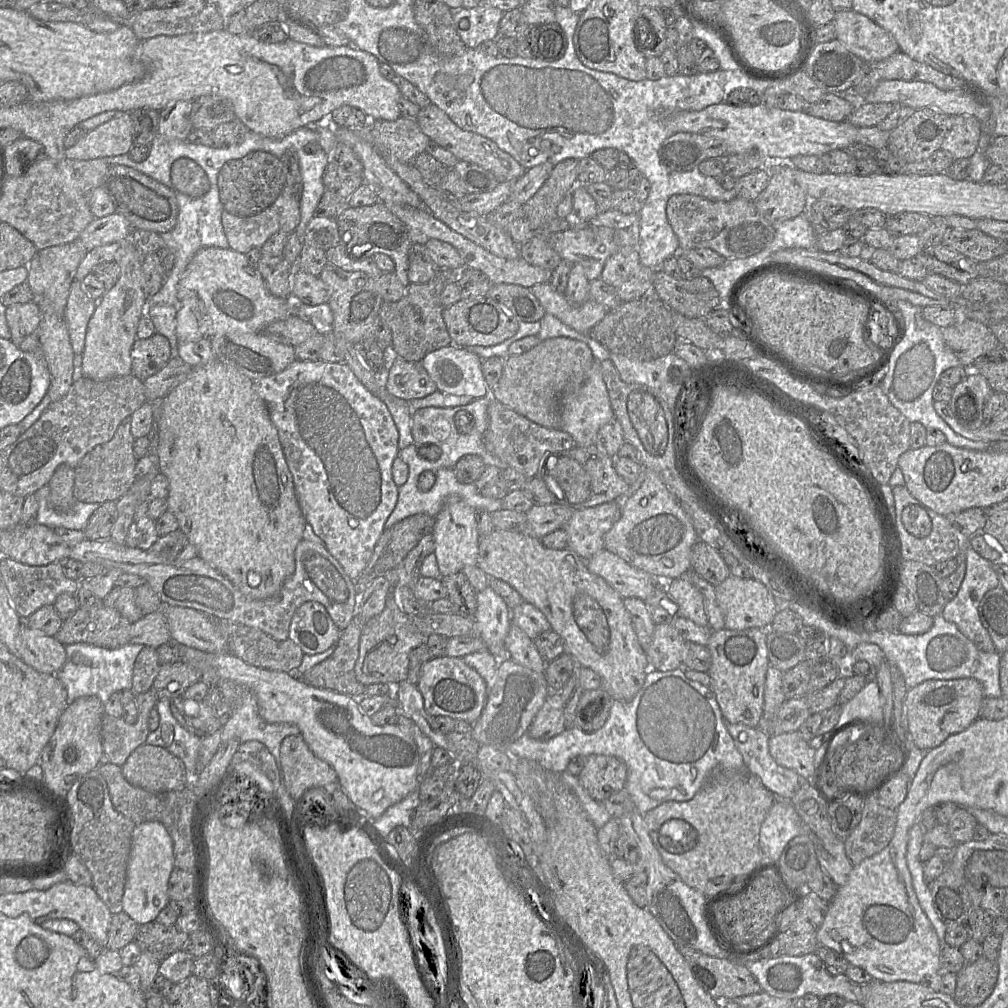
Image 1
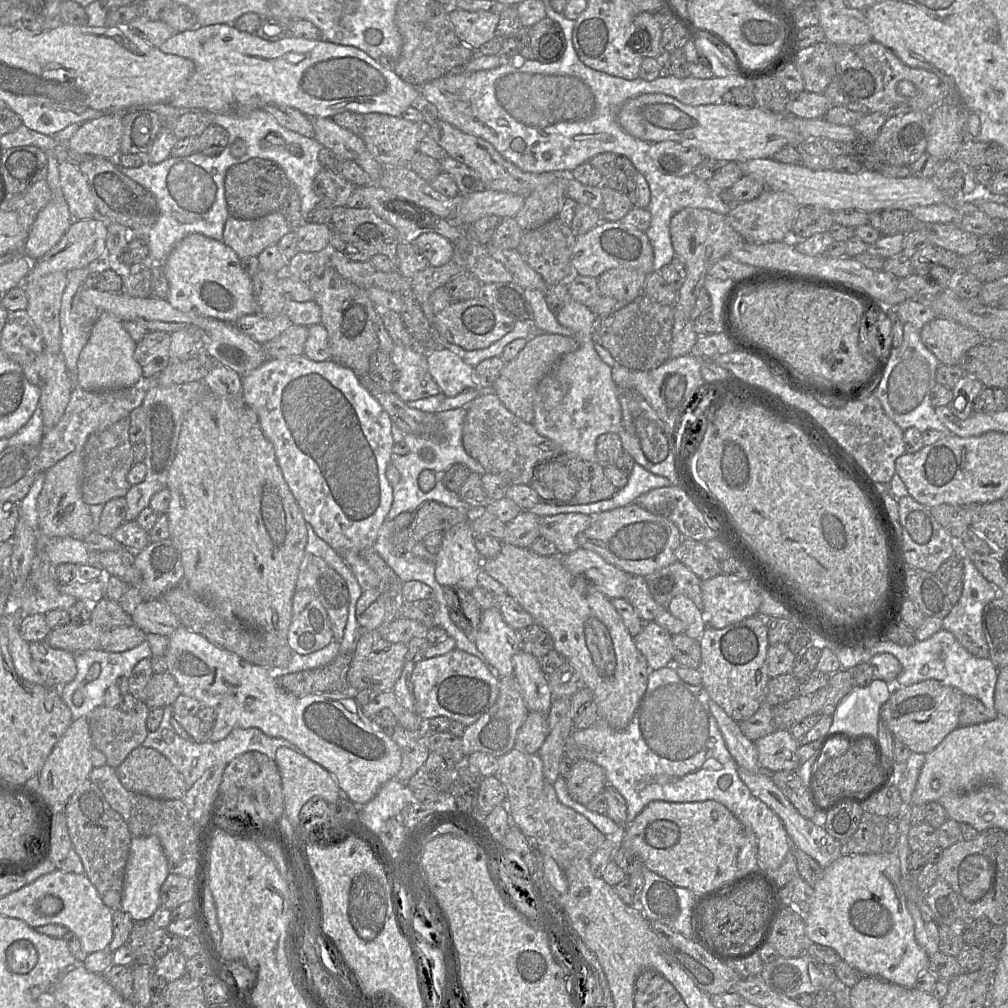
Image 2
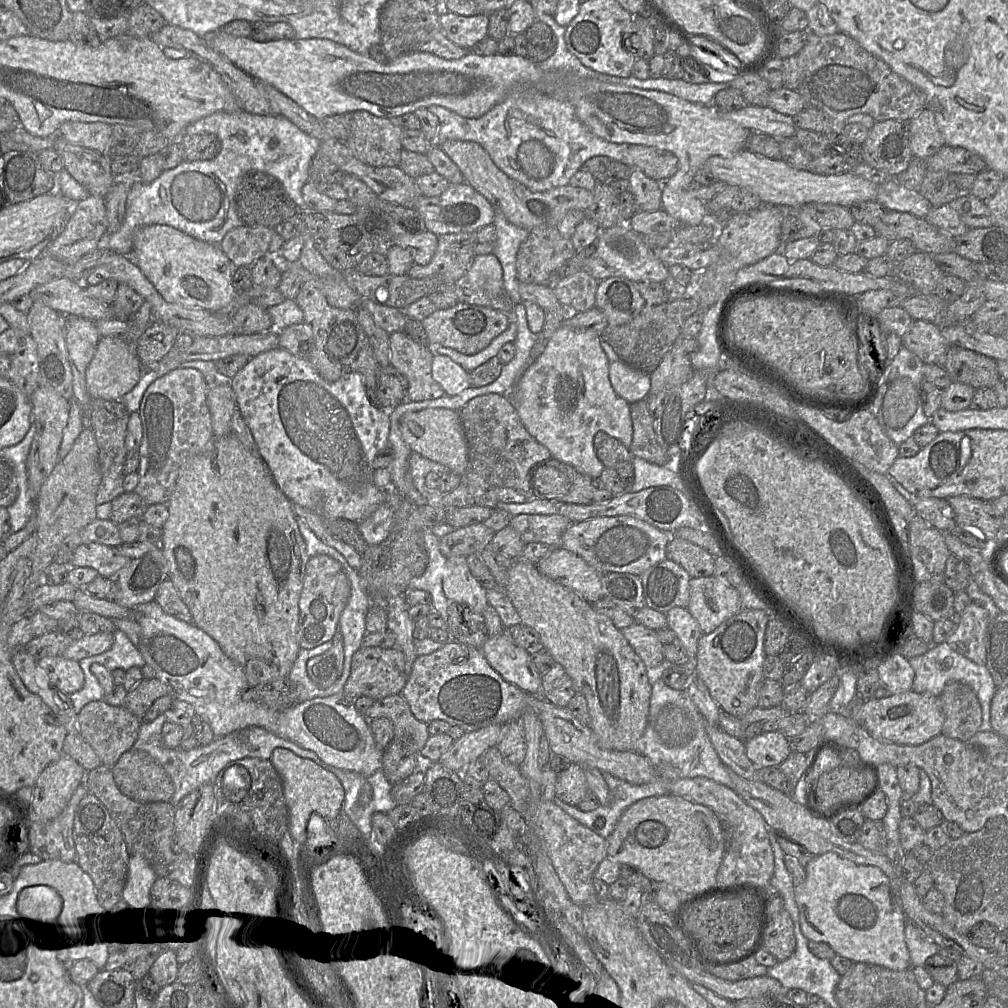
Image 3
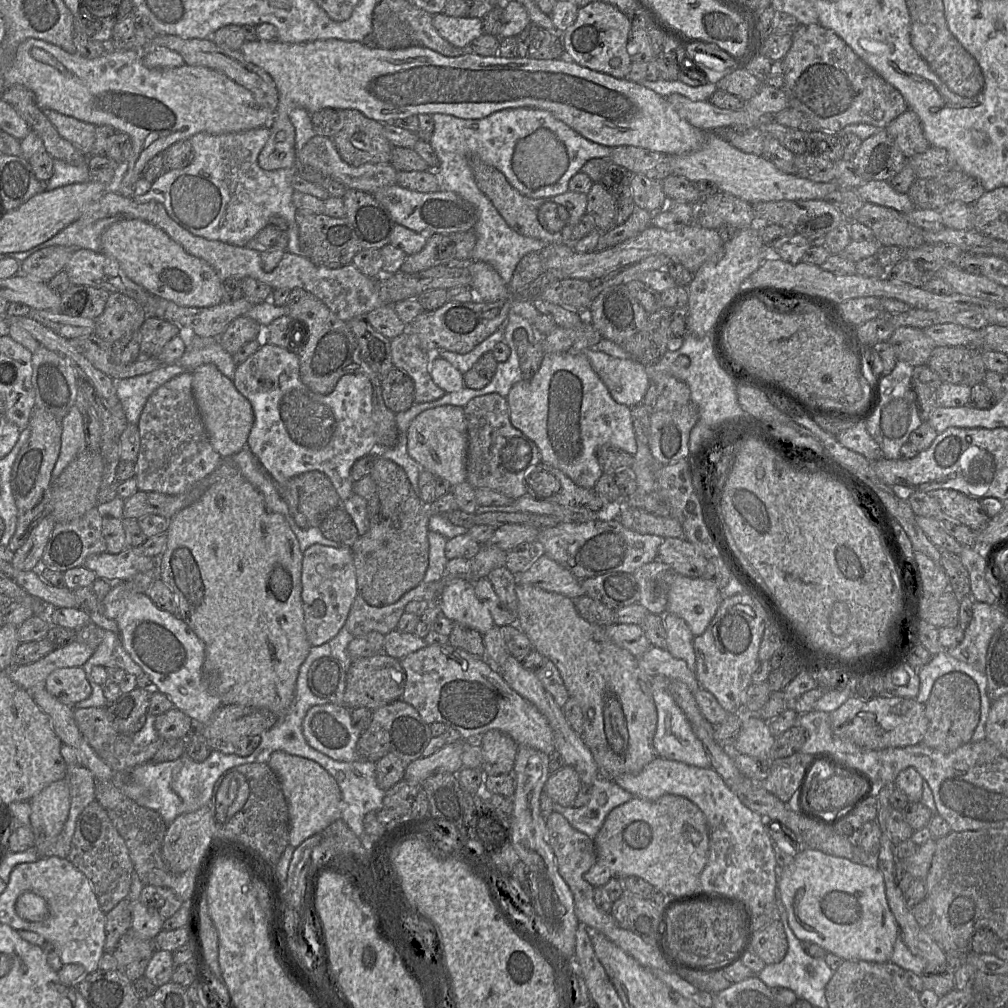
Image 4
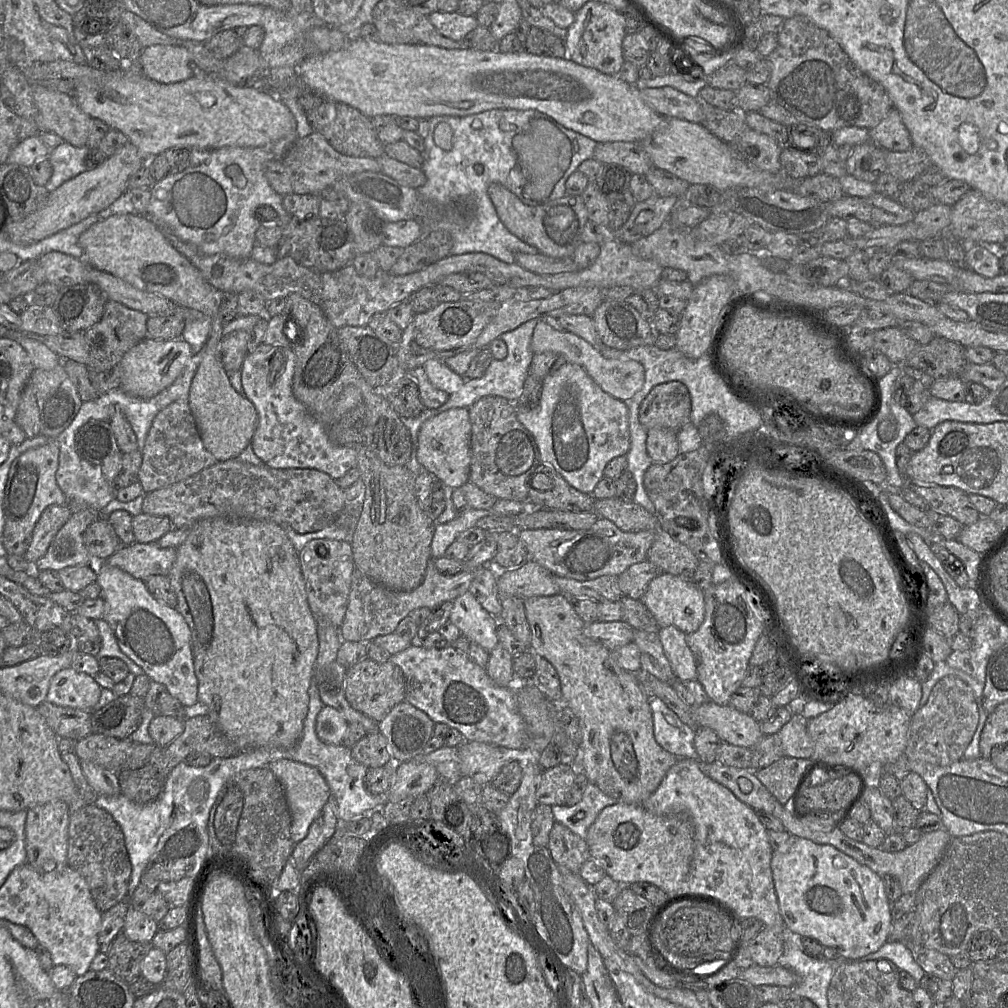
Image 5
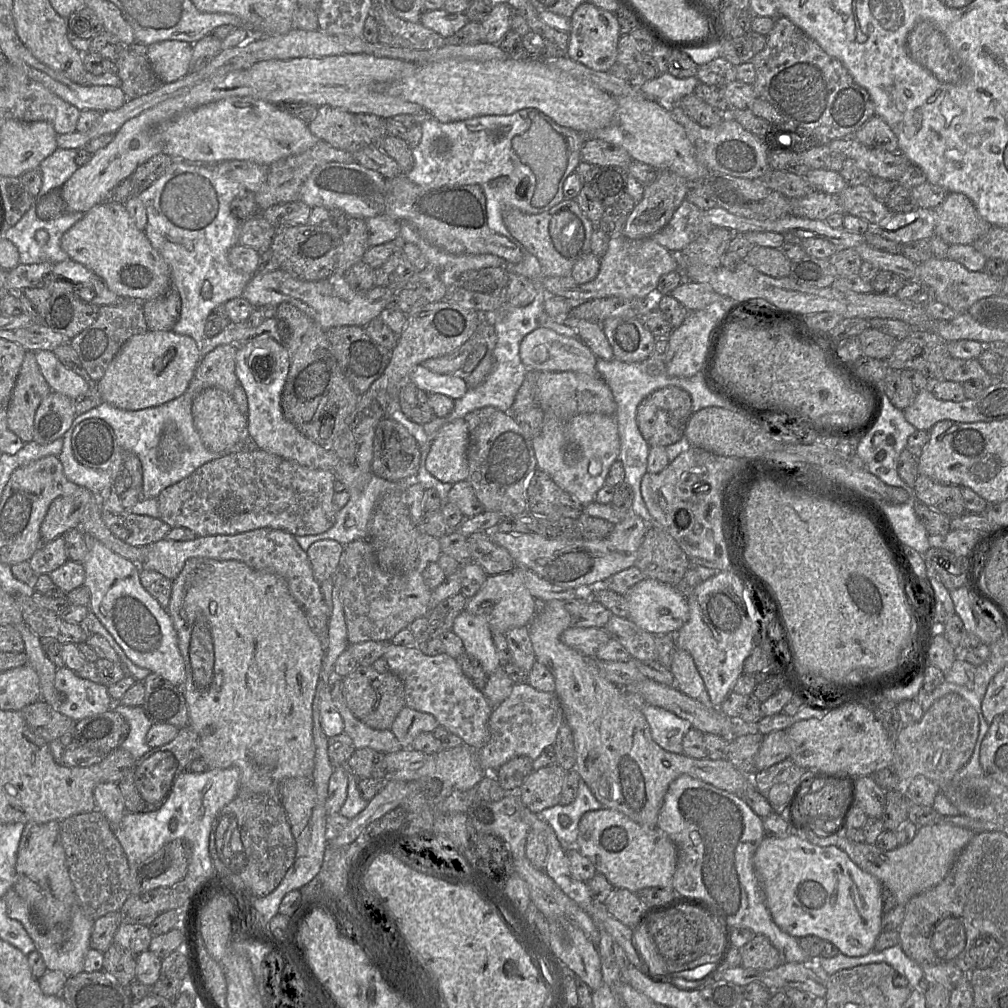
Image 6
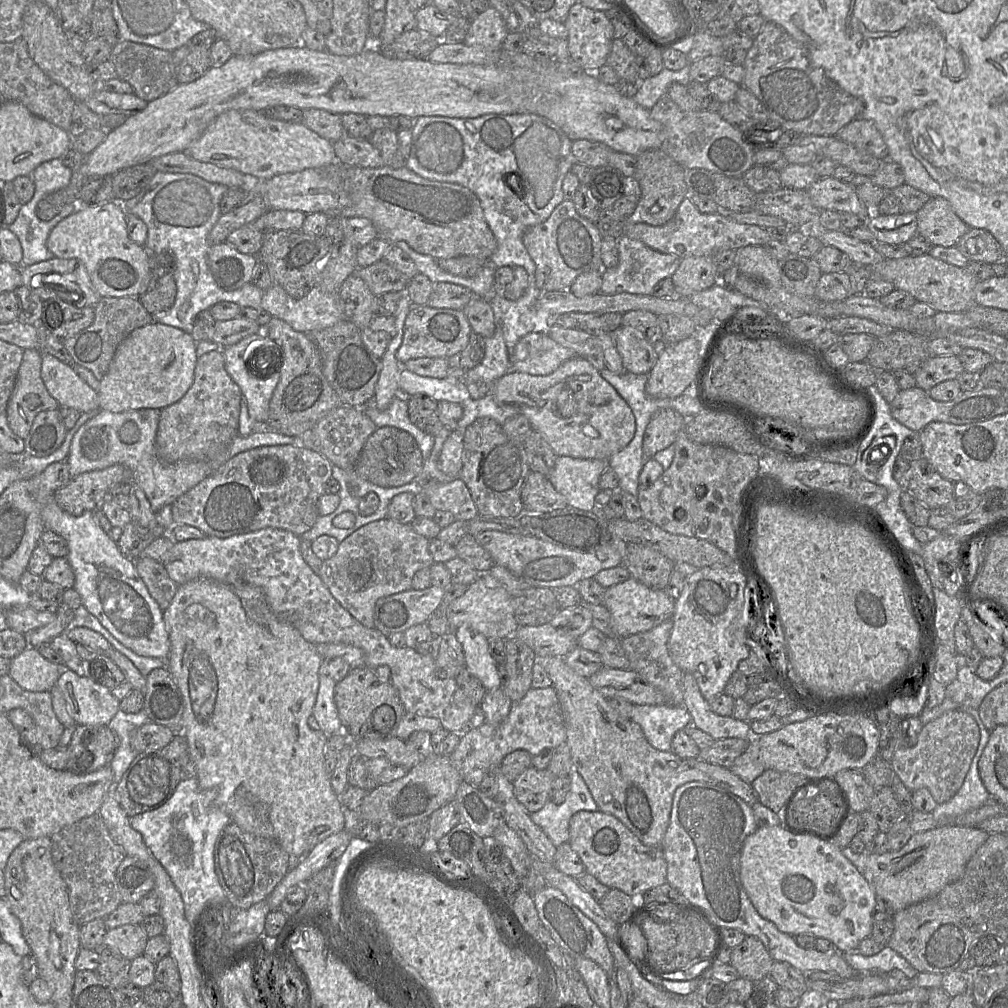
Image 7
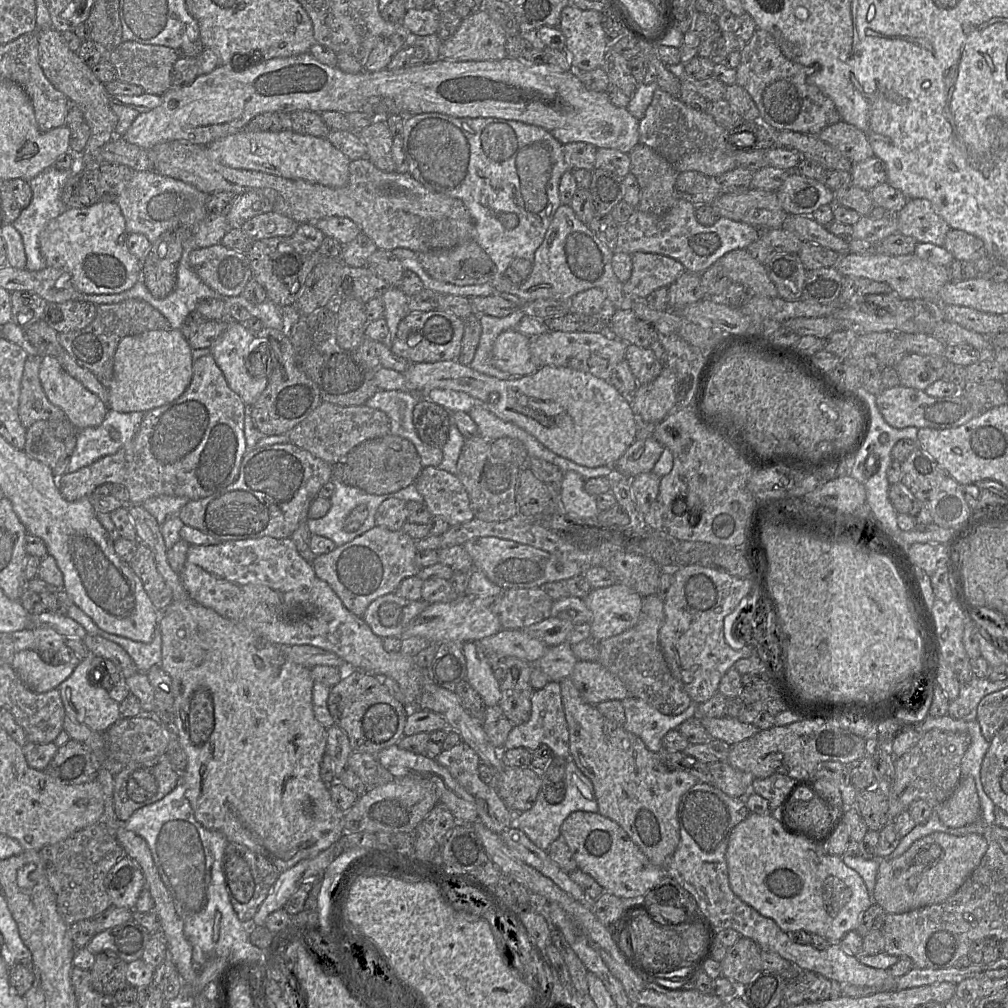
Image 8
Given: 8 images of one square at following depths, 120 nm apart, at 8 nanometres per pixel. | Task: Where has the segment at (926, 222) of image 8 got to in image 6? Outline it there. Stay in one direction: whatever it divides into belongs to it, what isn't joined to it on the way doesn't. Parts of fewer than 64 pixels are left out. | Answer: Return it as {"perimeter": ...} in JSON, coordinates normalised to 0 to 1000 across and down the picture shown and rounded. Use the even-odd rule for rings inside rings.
{"perimeter":[[[941,191],[928,212],[927,231],[941,243],[964,242],[984,225],[954,191]]]}

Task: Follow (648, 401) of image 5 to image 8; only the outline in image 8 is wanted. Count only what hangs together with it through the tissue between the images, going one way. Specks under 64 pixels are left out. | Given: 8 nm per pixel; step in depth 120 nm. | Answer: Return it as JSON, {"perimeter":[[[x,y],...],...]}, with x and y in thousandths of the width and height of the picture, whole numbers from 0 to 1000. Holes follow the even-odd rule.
{"perimeter":[[[648,432],[631,436],[621,448],[610,458],[610,468],[624,475],[646,468],[655,454],[659,442]]]}

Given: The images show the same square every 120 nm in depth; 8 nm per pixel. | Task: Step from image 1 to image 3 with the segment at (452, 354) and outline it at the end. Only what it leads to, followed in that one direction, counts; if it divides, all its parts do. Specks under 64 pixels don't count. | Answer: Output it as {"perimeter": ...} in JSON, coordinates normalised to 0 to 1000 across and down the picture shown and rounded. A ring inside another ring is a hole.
{"perimeter":[[[431,352],[428,370],[430,376],[440,387],[440,392],[451,393],[467,384],[466,369],[442,352]]]}

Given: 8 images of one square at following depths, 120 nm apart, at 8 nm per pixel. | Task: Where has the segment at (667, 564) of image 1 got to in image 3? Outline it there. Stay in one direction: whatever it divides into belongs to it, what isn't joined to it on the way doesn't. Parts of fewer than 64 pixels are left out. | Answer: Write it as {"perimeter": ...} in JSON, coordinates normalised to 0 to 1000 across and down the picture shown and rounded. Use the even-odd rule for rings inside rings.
{"perimeter":[[[626,512],[592,513],[566,519],[559,528],[555,543],[573,551],[595,568],[614,567],[635,571],[661,555],[661,542],[666,533],[665,529]]]}

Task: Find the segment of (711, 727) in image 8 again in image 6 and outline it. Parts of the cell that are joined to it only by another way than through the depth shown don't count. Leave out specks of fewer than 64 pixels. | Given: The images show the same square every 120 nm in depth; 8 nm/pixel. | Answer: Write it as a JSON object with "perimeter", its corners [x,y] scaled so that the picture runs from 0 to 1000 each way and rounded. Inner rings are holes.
{"perimeter":[[[671,643],[664,665],[670,673],[669,682],[702,702],[709,701],[688,655],[682,646]]]}

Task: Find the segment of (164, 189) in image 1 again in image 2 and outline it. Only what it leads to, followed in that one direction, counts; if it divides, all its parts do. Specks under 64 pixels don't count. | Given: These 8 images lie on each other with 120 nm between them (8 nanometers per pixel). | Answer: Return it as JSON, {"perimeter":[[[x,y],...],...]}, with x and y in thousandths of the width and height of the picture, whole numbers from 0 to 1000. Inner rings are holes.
{"perimeter":[[[94,155],[78,161],[77,167],[87,180],[97,210],[96,215],[121,222],[128,229],[151,223],[157,217],[159,208],[151,191],[125,175],[110,158]]]}

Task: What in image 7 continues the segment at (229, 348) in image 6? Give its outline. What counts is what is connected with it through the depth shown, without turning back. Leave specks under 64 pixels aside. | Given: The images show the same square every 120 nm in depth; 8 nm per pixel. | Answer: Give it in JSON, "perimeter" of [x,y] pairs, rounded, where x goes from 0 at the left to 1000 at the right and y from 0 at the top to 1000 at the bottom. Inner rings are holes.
{"perimeter":[[[220,348],[206,349],[197,354],[190,383],[178,398],[160,407],[154,439],[157,453],[165,459],[181,456],[210,458],[216,451],[224,450],[231,437],[237,432],[239,396],[237,383],[223,366]]]}

